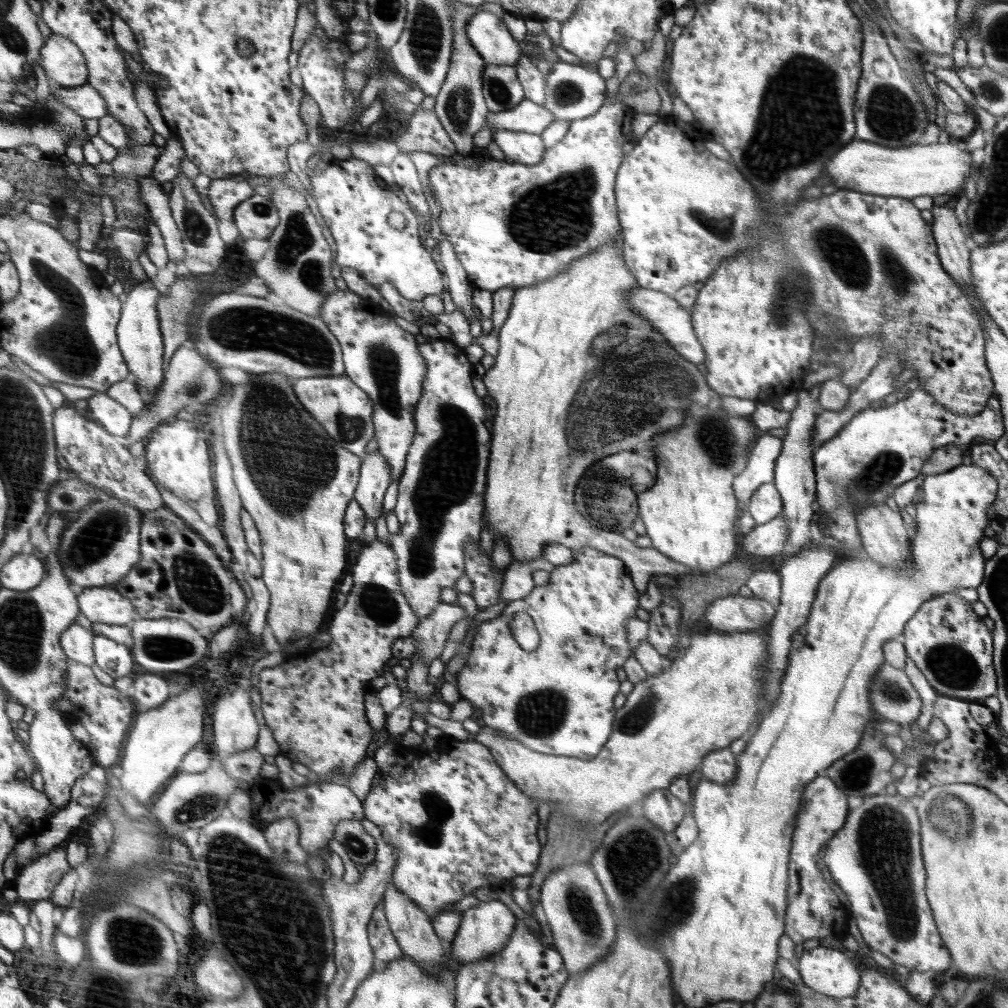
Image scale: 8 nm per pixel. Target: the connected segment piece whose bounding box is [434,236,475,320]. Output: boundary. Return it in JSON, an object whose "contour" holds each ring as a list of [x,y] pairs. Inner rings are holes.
{"contour":[[[445,236],[442,242],[434,246],[436,258],[442,265],[446,278],[449,280],[447,291],[450,292],[452,302],[461,310],[468,320],[474,319],[473,291],[475,287],[469,280],[469,275],[461,263],[453,243]]]}

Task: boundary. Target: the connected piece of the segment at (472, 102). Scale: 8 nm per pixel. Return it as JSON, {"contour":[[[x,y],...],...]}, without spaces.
{"contour":[[[454,3],[457,14],[454,16],[452,27],[454,28],[455,51],[453,60],[445,84],[441,87],[439,93],[435,96],[435,110],[439,121],[442,123],[444,130],[455,144],[457,153],[469,154],[474,148],[472,136],[488,123],[489,108],[486,108],[484,95],[484,68],[485,60],[481,54],[474,49],[472,41],[466,32],[469,19],[479,11],[478,7],[464,3]]]}

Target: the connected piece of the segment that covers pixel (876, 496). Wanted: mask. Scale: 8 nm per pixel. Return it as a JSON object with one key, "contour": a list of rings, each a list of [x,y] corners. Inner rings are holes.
{"contour":[[[918,387],[893,406],[877,410],[870,407],[854,416],[842,431],[814,451],[816,481],[815,505],[825,511],[828,526],[826,537],[842,543],[838,560],[863,548],[860,530],[857,528],[857,511],[869,504],[880,504],[892,492],[922,472],[922,466],[937,448],[955,444],[970,446],[974,438],[982,437],[993,443],[1004,435],[1000,402],[990,398],[988,407],[975,416],[960,416],[944,408],[924,388]]]}

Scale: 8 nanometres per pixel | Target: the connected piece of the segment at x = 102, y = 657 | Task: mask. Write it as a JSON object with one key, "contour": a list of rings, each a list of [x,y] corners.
{"contour":[[[97,636],[95,639],[97,663],[114,678],[134,676],[132,670],[136,668],[133,647],[116,642],[107,636]]]}

